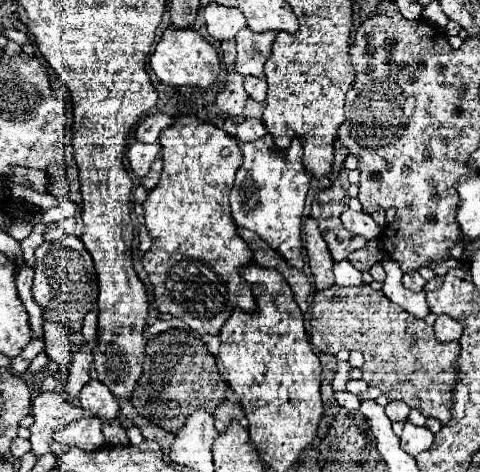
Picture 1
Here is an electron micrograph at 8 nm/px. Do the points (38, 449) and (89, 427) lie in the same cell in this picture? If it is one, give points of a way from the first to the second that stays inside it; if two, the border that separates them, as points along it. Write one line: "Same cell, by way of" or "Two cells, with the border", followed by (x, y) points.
Two cells, with the border (70, 448), (68, 445), (62, 444), (55, 439), (55, 433), (58, 430), (84, 418), (94, 417), (101, 419)

